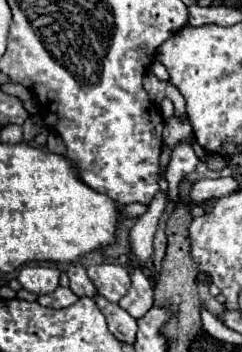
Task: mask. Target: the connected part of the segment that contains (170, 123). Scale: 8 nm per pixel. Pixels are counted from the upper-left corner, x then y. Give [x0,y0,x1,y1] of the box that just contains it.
[164,117,192,147]

